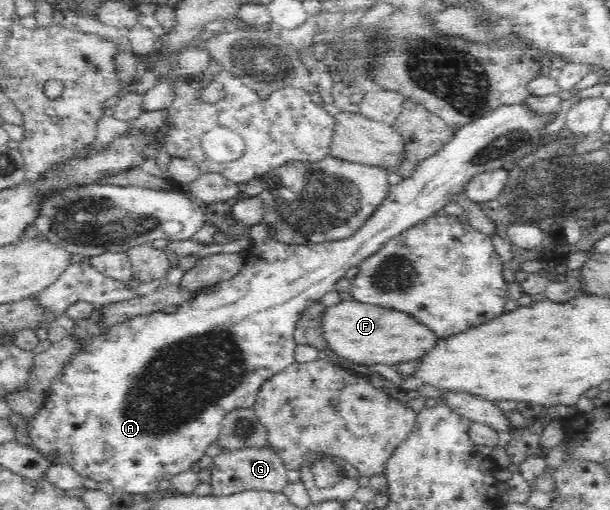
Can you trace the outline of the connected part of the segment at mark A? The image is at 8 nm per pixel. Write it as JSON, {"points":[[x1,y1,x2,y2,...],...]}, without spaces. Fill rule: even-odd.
{"points":[[502,104,496,110,493,110,488,116,475,120,467,124,460,130,455,131,455,136,451,142,448,142,444,148,435,152,430,158,423,160,410,174,399,184,389,187,388,196,382,200,382,204,370,215,370,218,356,231,352,236,340,240,329,240,325,243,313,245,294,246,282,244,272,238,266,227,262,224,251,225,252,240,247,249,247,256,241,271,230,280,217,283,213,291,202,291,194,300,181,304,176,313,151,312,145,315,124,317,122,320,110,321,106,305,96,305,91,312,90,317,76,320,74,331,70,338,75,340,75,348,72,350,71,360,67,362,66,367,59,373,49,386,43,398,42,407,32,417,26,417,26,430,30,438,30,447,44,456,53,460,54,464,70,468,82,479,91,479,98,483,110,483,117,490,130,492,130,494,148,494,158,492,159,484,162,480,169,480,172,476,179,473,195,469,198,461,204,454,209,444,218,440,221,431,221,422,226,414,238,408,251,408,254,405,258,392,262,386,274,377,278,372,286,367,290,367,295,362,295,349,298,346,296,341,296,327,301,319,301,314,307,308,320,303,320,300,332,292,336,282,344,278,344,274,352,268,358,267,362,260,378,252,389,240,396,239,403,232,416,227,418,223,424,223,431,216,434,216,440,208,444,208,449,202,456,201,458,195,462,194,465,186,473,179,473,176,502,168,506,162,518,162,520,159,531,155,536,148,543,144,547,137,545,128,552,124,560,114,556,112,538,112,528,104]]}

